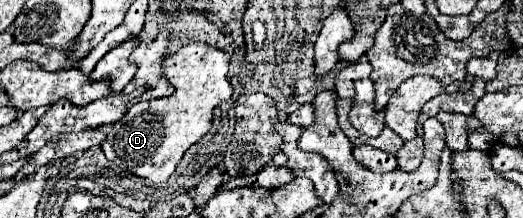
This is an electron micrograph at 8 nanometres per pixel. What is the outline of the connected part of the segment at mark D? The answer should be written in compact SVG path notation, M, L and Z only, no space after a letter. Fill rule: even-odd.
M187 43L177 53L169 55L163 63L163 75L177 87L177 93L133 105L103 141L101 149L105 157L123 171L135 173L153 183L165 183L185 151L209 131L213 109L233 95L233 85L229 83L229 59L227 51L207 43Z

